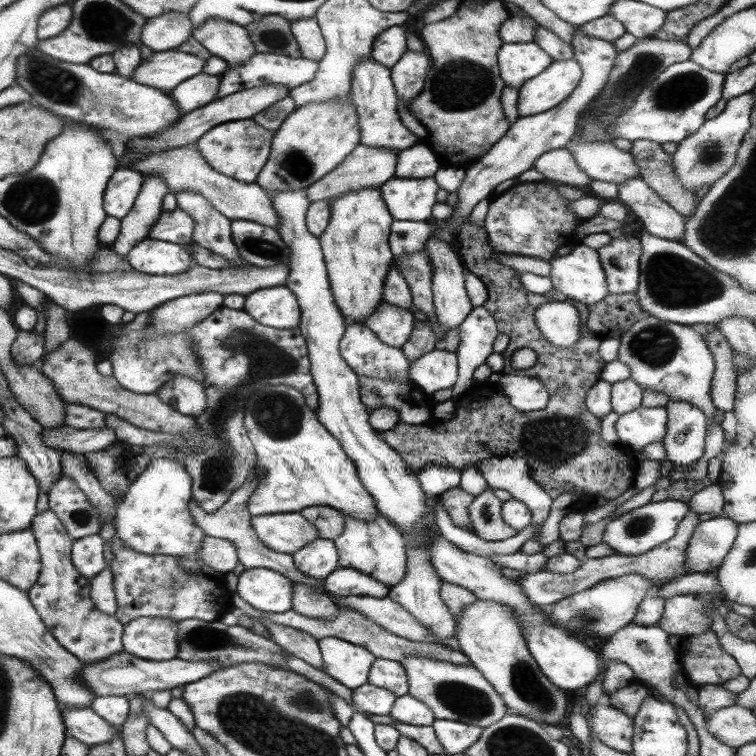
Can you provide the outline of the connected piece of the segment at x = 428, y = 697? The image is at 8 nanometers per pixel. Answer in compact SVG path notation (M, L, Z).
M406 656L400 663L408 677L410 696L426 704L436 719L448 718L485 729L510 712L496 689L475 666L458 666L446 660L420 656Z

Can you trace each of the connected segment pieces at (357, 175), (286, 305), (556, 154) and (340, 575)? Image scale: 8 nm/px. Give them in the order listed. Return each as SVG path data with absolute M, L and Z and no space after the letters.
M358 143L356 149L332 172L326 174L306 187L308 202L315 203L323 200L334 200L338 195L348 191L358 191L366 187L378 187L395 176L395 169L398 163L398 154L395 150L381 150L380 148L368 148Z
M286 285L262 288L245 296L243 311L270 328L296 328L301 310L296 296Z
M565 148L542 154L534 162L533 169L543 174L547 182L554 181L578 188L590 186L593 180L578 167L570 152Z
M339 567L324 580L328 596L334 597L373 596L381 599L388 596L391 587L352 568Z

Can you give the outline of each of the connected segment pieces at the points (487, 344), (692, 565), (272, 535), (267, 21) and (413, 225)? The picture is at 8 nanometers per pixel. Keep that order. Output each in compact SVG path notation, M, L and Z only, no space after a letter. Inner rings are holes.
M483 306L473 307L458 331L460 346L455 352L458 358L458 380L452 390L455 402L473 386L474 370L482 366L493 353L493 344L500 333L496 319Z
M726 516L700 521L688 542L683 566L688 573L708 573L718 569L737 536L736 522Z
M298 512L253 516L251 524L258 539L266 547L274 550L274 552L294 555L295 552L298 552L298 550L304 548L304 546L307 546L310 542L320 538L316 528Z
M268 15L259 22L245 27L256 53L271 53L289 58L300 58L299 45L291 32L291 24L285 18Z
M394 220L389 236L389 246L394 259L424 250L431 234L432 223L428 221Z

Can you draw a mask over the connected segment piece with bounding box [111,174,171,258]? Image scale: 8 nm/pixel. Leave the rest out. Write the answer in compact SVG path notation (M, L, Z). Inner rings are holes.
M146 174L140 192L128 215L121 220L121 231L111 244L112 250L127 258L130 248L140 240L148 238L148 232L158 216L163 213L162 202L170 193L170 186L160 176Z

